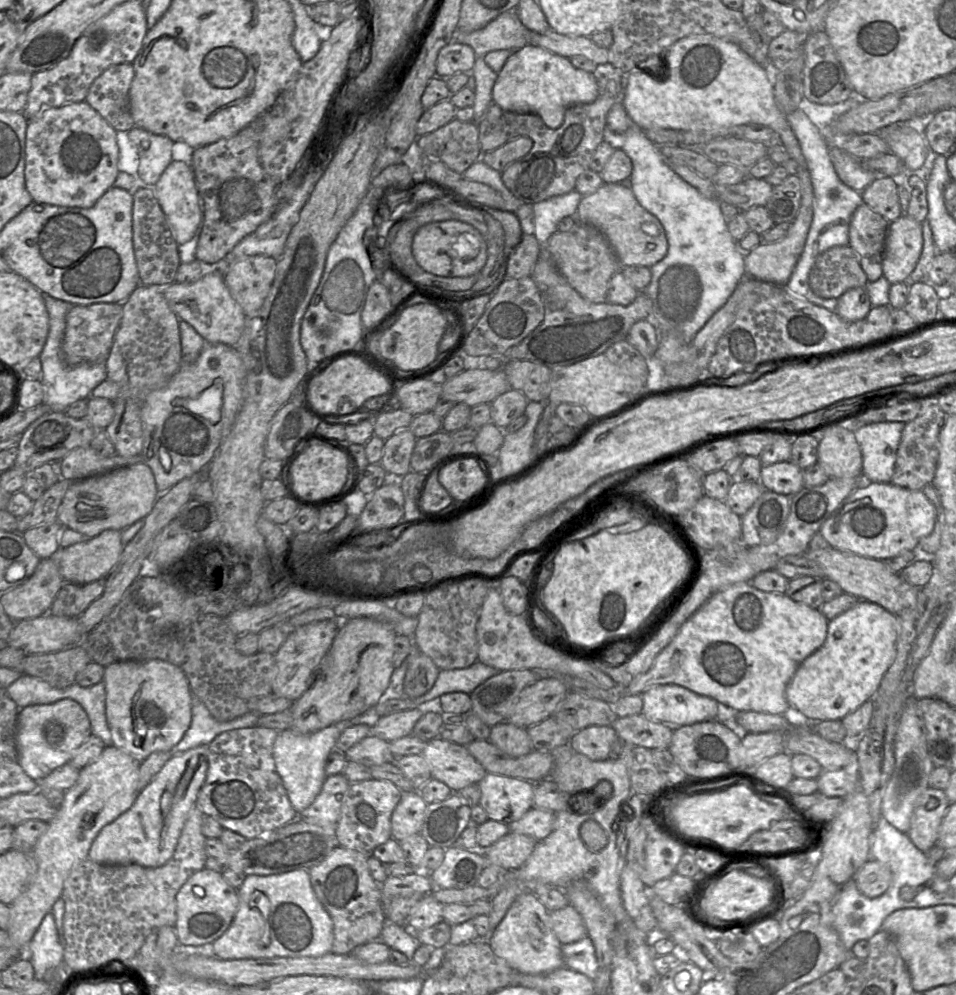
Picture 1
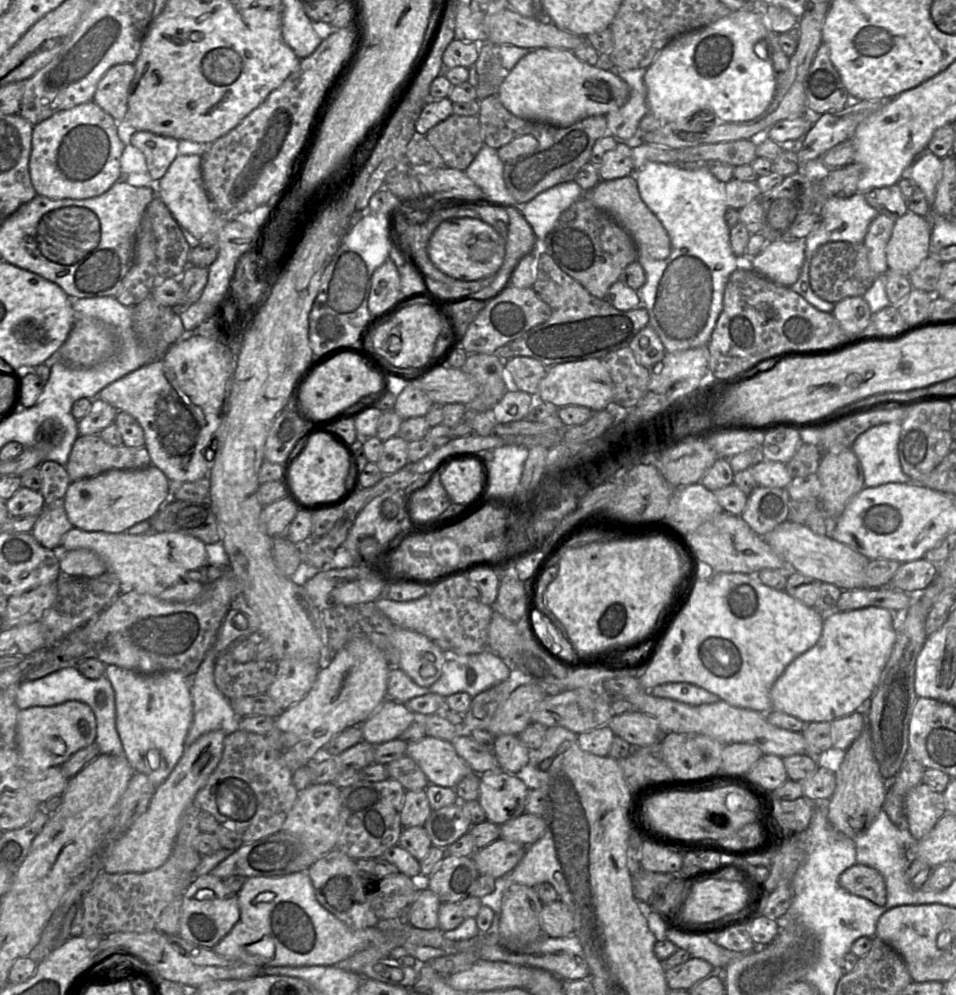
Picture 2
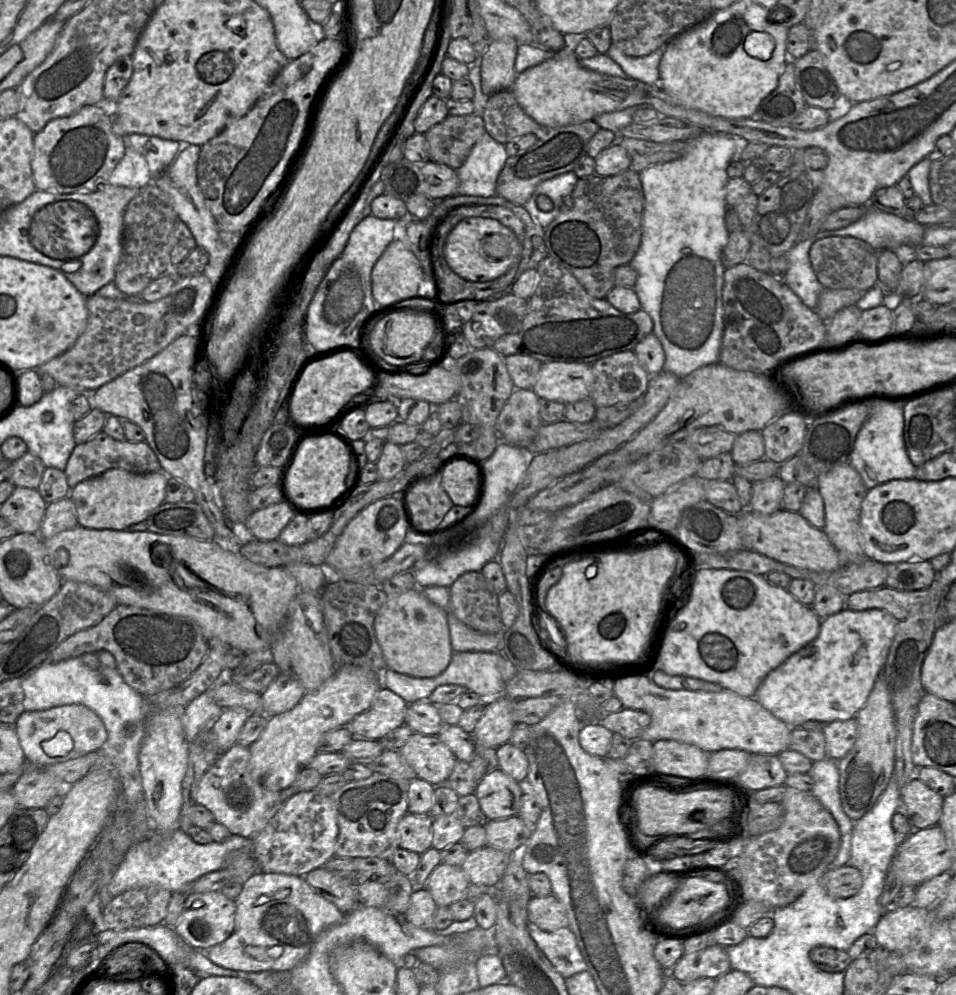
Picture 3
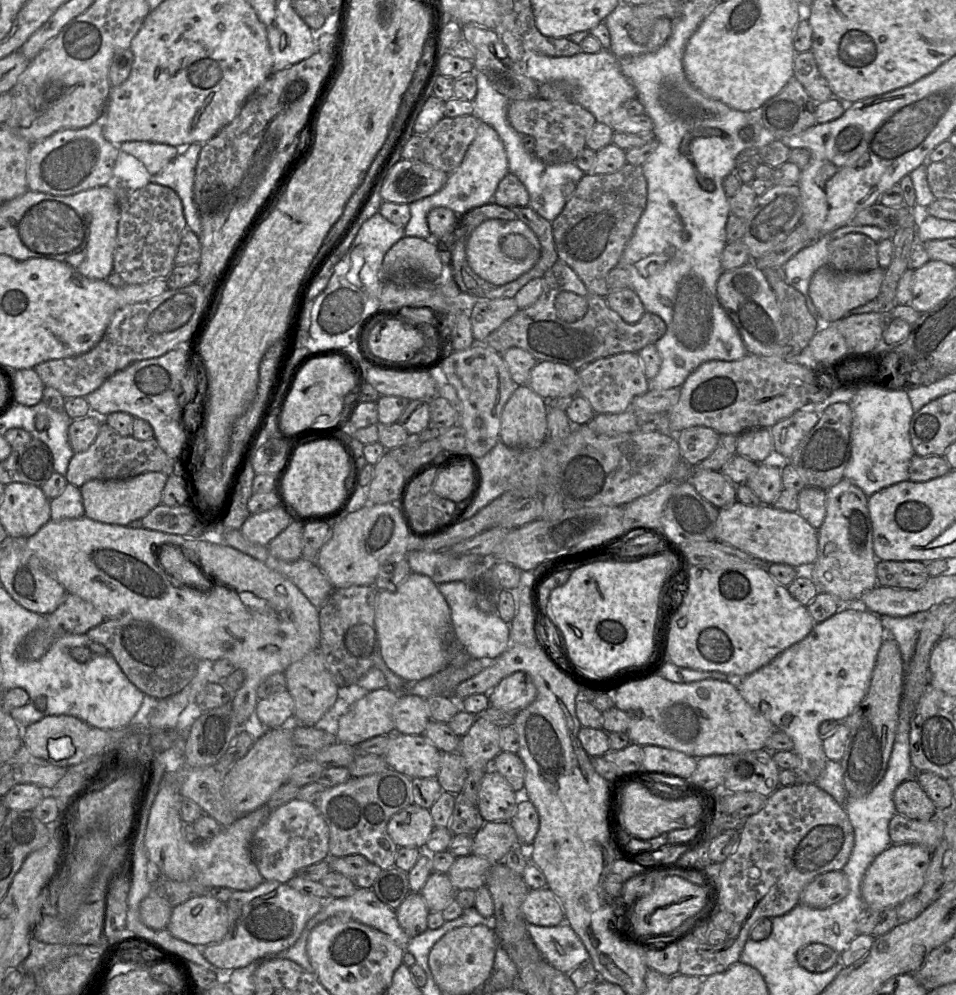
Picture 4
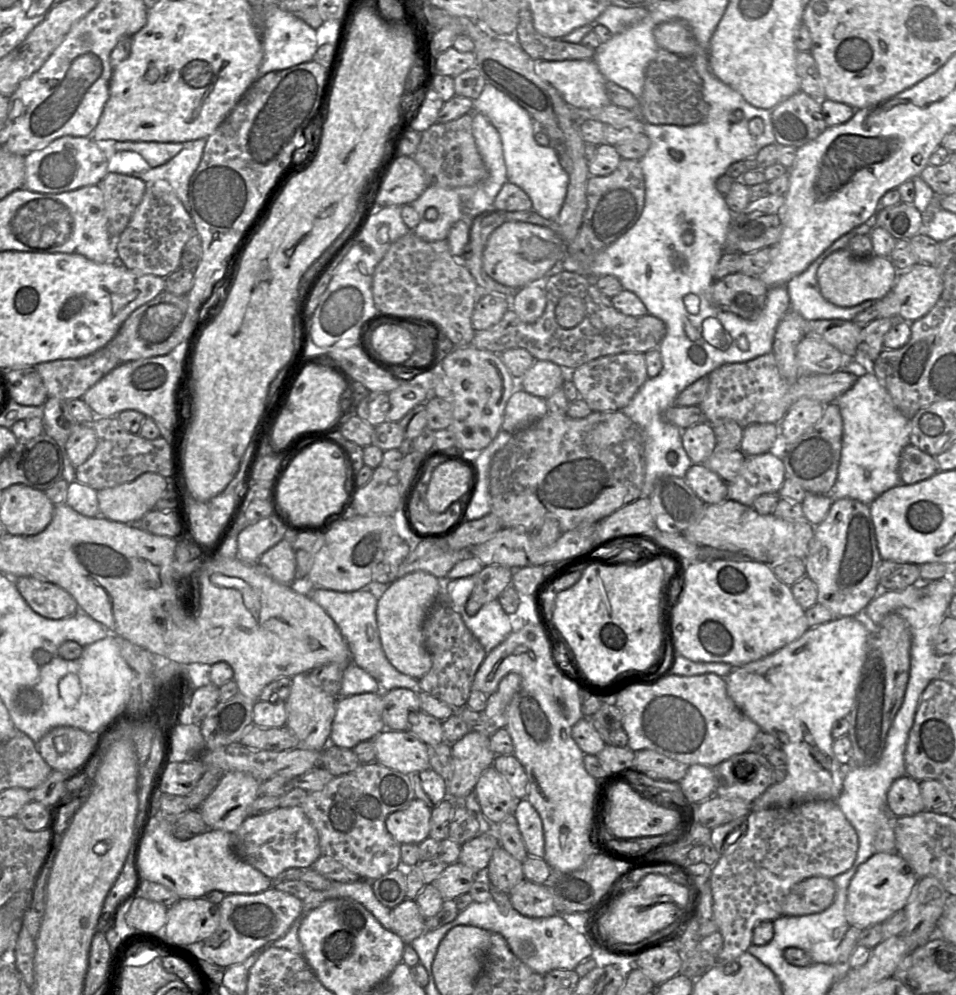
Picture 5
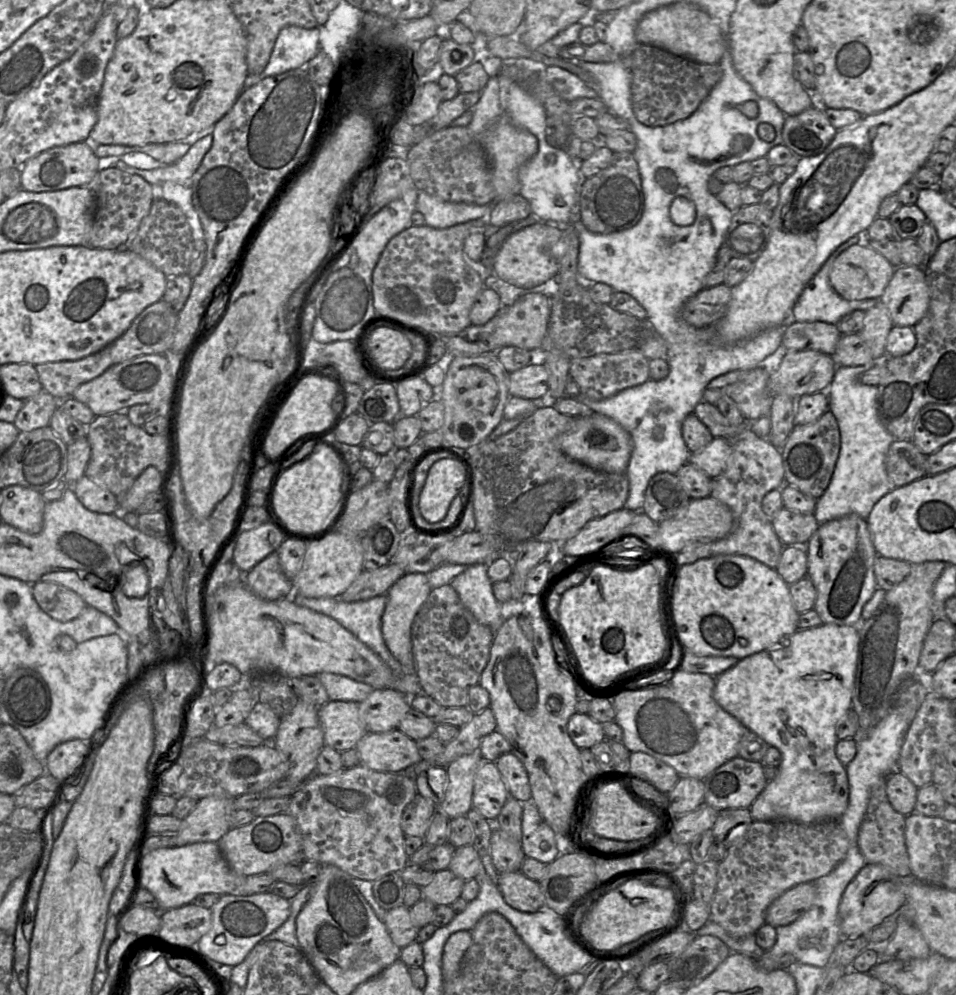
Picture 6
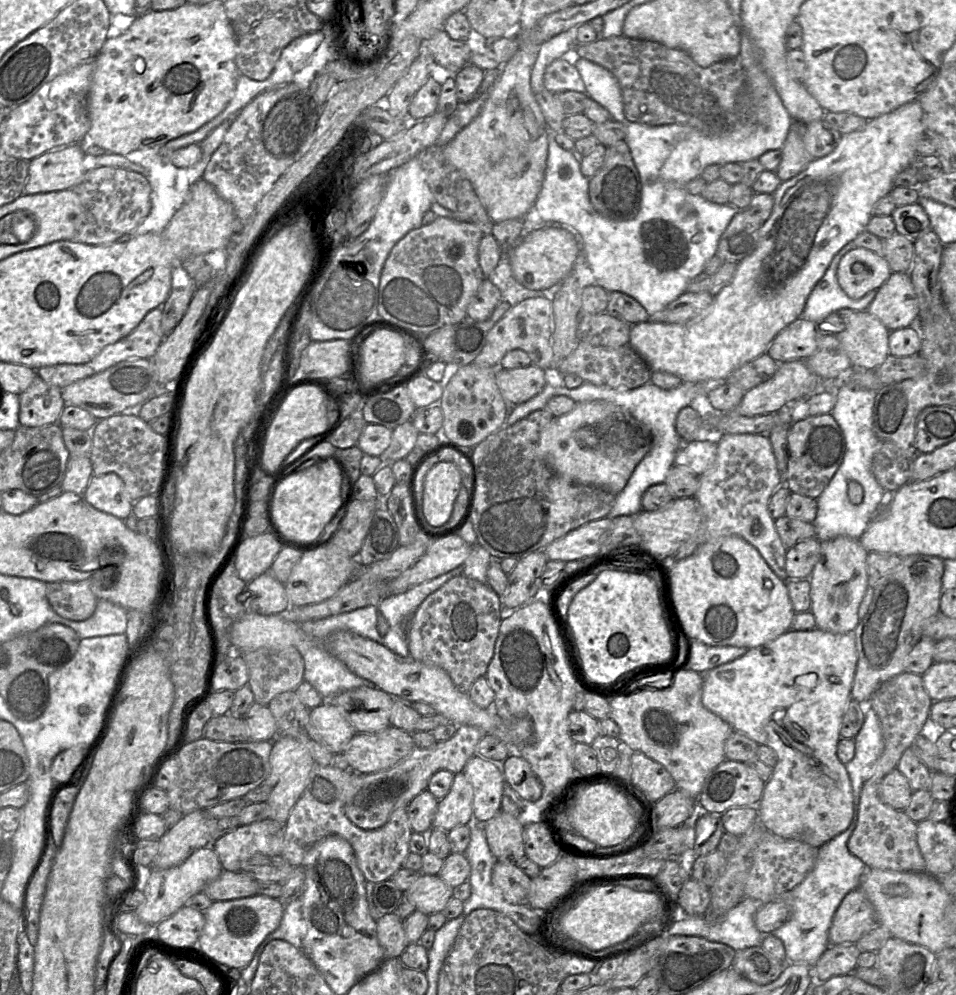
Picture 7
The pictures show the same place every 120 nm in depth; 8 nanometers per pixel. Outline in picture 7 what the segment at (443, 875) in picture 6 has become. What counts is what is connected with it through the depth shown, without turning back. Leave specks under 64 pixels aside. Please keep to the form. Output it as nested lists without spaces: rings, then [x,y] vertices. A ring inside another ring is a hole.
[[[421,874],[405,893],[416,910],[430,915],[444,910],[453,897],[453,890],[439,875]]]

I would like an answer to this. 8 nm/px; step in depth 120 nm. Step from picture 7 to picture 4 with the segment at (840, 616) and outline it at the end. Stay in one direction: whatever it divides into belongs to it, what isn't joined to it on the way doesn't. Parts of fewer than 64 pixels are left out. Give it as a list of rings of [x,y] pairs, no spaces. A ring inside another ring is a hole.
[[[843,478],[826,490],[827,512],[823,524],[818,529],[818,557],[805,573],[813,580],[819,592],[826,592],[838,599],[843,605],[849,605],[877,584],[876,558],[873,548],[873,527],[868,509],[868,496],[854,483]]]

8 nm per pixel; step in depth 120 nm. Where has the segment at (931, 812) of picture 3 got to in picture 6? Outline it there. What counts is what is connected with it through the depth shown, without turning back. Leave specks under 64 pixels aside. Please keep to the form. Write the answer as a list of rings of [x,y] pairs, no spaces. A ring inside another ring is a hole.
[[[896,770],[886,779],[886,794],[892,807],[904,816],[915,812],[918,787]]]

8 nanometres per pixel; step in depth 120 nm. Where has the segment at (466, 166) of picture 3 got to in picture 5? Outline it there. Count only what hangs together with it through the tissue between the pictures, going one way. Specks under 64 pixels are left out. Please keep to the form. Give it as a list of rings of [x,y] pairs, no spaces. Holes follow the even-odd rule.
[[[473,112],[472,131],[477,149],[486,166],[487,176],[472,186],[458,188],[429,186],[418,199],[411,203],[420,217],[420,222],[413,233],[425,241],[446,239],[456,222],[472,222],[478,215],[495,210],[493,203],[496,195],[508,182],[502,143],[497,129],[483,114]]]

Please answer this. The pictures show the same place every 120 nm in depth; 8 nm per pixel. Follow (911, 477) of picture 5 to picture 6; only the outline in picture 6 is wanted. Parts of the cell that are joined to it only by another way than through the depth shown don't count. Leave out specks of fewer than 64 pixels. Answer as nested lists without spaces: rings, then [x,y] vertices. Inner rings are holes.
[[[894,440],[890,445],[885,467],[895,487],[907,485],[927,475],[927,456],[912,441]]]

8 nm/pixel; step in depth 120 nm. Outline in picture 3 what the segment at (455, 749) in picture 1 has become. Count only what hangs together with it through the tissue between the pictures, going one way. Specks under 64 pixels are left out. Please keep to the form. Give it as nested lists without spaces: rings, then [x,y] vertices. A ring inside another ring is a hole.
[[[414,733],[399,749],[399,753],[417,778],[433,786],[446,783],[457,760],[437,735]]]

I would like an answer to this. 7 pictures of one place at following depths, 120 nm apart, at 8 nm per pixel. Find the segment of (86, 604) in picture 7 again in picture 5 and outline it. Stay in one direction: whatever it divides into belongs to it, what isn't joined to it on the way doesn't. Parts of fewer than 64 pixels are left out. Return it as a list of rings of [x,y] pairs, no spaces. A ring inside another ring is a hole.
[[[32,577],[14,580],[19,593],[29,607],[42,617],[63,619],[80,611],[74,598],[53,583]]]

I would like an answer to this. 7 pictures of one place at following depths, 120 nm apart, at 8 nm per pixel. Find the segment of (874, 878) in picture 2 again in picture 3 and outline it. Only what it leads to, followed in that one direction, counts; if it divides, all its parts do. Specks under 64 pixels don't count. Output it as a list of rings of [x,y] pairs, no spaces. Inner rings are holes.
[[[850,865],[829,868],[820,879],[825,892],[832,898],[844,899],[855,896],[863,885],[861,872]]]

